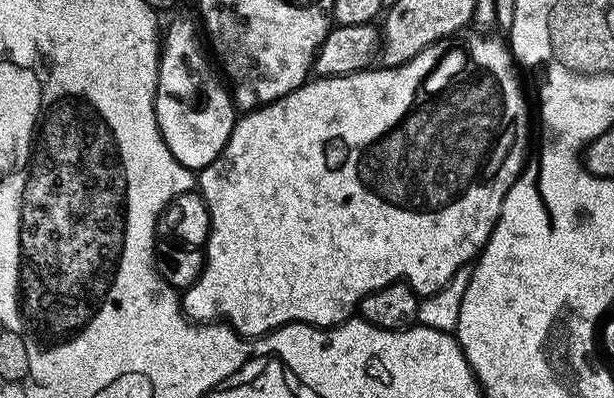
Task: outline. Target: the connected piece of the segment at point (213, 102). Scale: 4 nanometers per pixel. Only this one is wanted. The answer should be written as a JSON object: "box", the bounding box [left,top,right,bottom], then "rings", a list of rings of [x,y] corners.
{"box":[155,20,237,170],"rings":[[[175,20],[168,28],[166,25],[161,36],[155,117],[173,158],[192,170],[201,170],[219,157],[237,119],[235,101],[231,99],[228,85],[217,75],[205,48],[204,52],[189,21]]]}

